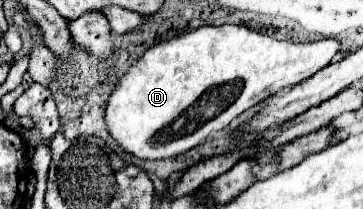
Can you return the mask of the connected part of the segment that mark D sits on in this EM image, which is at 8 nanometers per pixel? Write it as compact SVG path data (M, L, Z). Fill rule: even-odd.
M221 25L221 27L199 27L195 31L177 35L169 41L157 43L149 51L145 51L135 65L123 75L117 83L115 91L107 101L107 131L113 139L121 143L121 147L139 157L139 159L165 159L185 153L197 145L201 145L207 137L227 127L237 115L245 109L261 103L275 91L287 85L297 85L307 77L315 75L319 69L327 67L335 55L341 51L341 43L337 39L321 39L313 43L293 43L293 41L277 41L269 35L261 35L243 25ZM227 85L227 107L219 111L219 115L209 121L191 121L191 115L185 113L201 99L201 95L209 89L221 89Z

